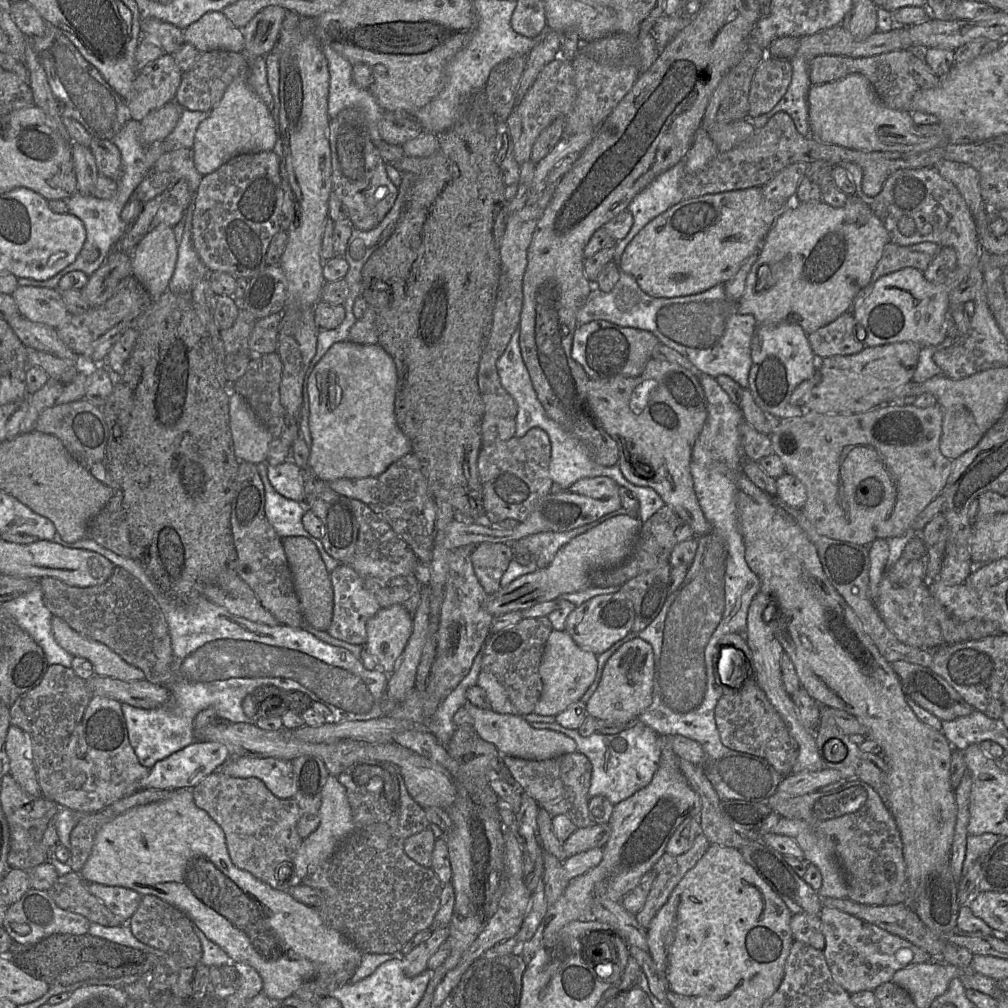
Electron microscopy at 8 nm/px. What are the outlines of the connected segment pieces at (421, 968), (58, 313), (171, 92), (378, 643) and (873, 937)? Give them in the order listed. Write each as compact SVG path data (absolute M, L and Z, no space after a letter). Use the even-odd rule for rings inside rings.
M449 927L432 931L430 937L403 956L404 973L407 977L415 977L428 969L429 958L437 951L449 936Z
M19 286L11 296L19 313L32 322L57 328L71 315L57 289Z
M164 53L138 72L126 105L130 118L142 121L150 112L175 100L182 72L172 55Z
M395 604L382 608L366 624L365 650L374 657L379 668L391 674L405 649L413 626L413 614Z
M821 906L820 913L818 915L821 920L821 932L825 938L825 946L822 952L826 963L834 981L850 995L860 991L874 991L879 985L890 982L896 971L907 967L907 965L925 963L932 959L927 952L907 940L893 935L874 924L863 921L854 915L825 906ZM902 949L907 949L912 952L913 957L911 963L898 961L897 953Z

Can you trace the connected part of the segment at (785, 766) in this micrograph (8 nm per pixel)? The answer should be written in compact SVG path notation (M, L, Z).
M755 676L739 693L720 698L715 707L715 722L724 746L765 759L783 777L792 774L799 753L798 745L764 691L755 682Z

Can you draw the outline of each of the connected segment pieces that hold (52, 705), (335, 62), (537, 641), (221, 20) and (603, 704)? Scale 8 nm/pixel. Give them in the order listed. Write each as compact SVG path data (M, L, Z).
M54 664L48 666L38 686L22 694L9 708L11 724L27 733L31 740L37 781L42 797L47 800L53 801L57 795L65 791L79 789L85 781L84 774L77 772L75 754L81 736L82 718L91 697L87 681L78 677L71 668Z
M329 45L322 47L330 74L328 114L331 119L346 108L355 108L362 114L370 139L375 146L383 139L378 123L385 110L378 104L370 89L358 87L353 80L352 64Z
M547 616L522 618L517 624L490 632L482 647L481 671L493 675L504 687L517 714L525 716L534 711L542 694L539 667L544 648L553 626Z
M208 12L198 21L183 30L184 41L200 53L224 50L242 53L244 37L222 12Z
M635 637L622 644L607 660L600 682L586 702L588 716L614 724L635 721L652 701L654 652L645 640Z

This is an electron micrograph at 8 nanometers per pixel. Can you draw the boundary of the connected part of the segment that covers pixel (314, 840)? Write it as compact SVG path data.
M331 774L321 792L320 823L315 831L305 838L293 860L292 870L299 878L304 878L309 870L325 862L337 849L341 841L352 829L351 808L345 787Z

